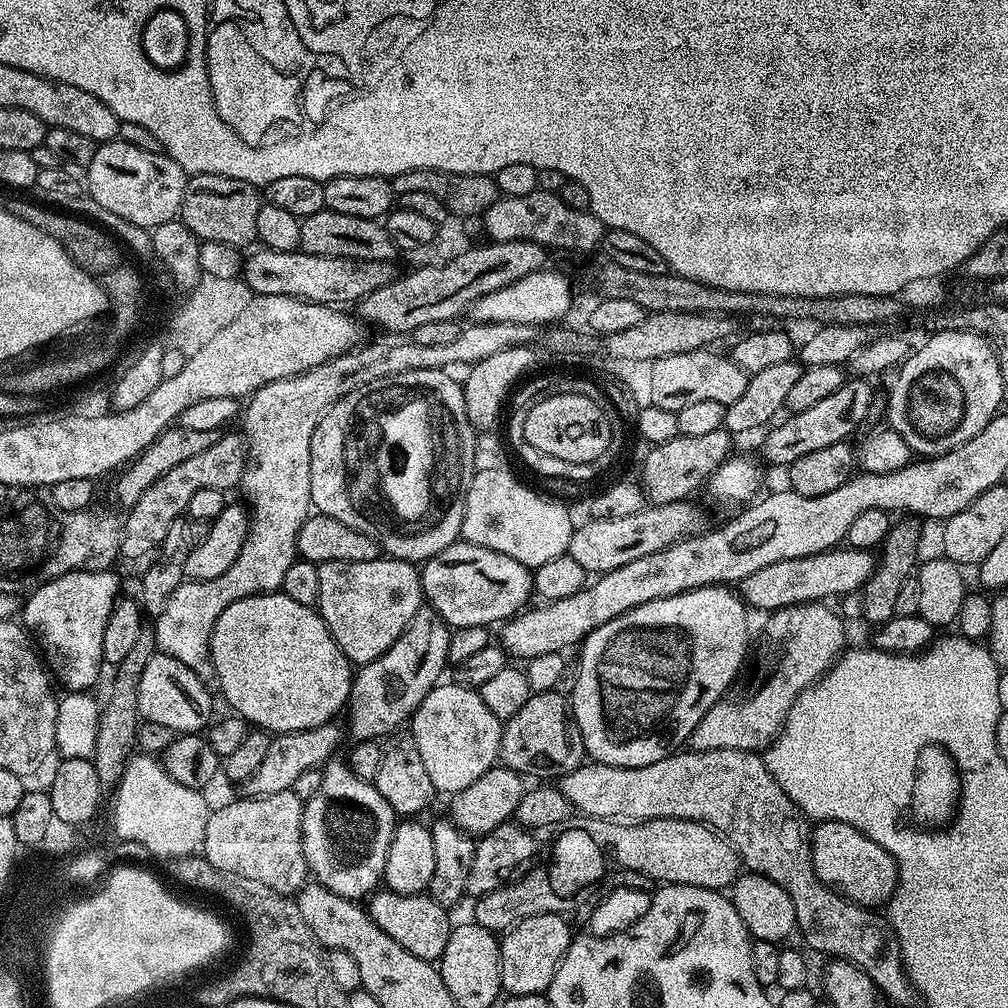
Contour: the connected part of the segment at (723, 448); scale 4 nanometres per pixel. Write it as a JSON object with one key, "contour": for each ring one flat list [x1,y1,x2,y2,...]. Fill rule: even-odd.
{"contour":[[719,428,714,430,714,434,702,434,699,438,678,435,670,442,649,447,648,457,644,460,644,480,642,479,645,497,653,505,673,504,689,499,693,495,691,492,699,484,701,487,729,459,733,451,731,439,733,437,724,428]]}

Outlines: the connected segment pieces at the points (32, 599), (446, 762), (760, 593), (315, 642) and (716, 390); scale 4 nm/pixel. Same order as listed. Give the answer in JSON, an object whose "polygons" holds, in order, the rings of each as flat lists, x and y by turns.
{"polygons":[[[112,570,67,572,37,588,25,599,28,600,25,604,23,601,23,627,38,638,42,652,44,647,43,655,51,675,59,683,61,680,65,689,83,692,91,689,91,684,100,676,104,664,102,634,118,599,116,591,120,588,120,580,114,573]],[[441,682,426,694,410,717,410,734,416,740,418,754,430,773,437,793,455,794,474,786,500,760,504,724,482,702,479,691,467,684]],[[837,546,826,552,802,558,786,558,782,562,770,562,762,570,754,570,738,585,739,595,749,609,771,614,780,608,789,608,795,604,824,602,835,596,841,598,848,592,863,589,864,583,871,578,878,567,878,560,871,551,863,548]],[[265,594,263,596,251,596,242,598,237,604,231,604,226,612,220,616,220,621,212,631,212,661,214,670,217,672,217,680,220,683,219,695,228,699,228,704,233,713,247,720,249,725,263,730,269,734,283,734,285,732,301,732,317,728,329,723,350,700,350,669,349,660,340,653,337,644,332,643,330,630,325,628,323,620,319,619,315,611,309,610,306,606,293,604,290,598,282,594]],[[714,351,670,354,653,361,653,403,662,410,677,413,682,406,691,406,694,402,722,402,725,406,738,402,748,385,749,373]]]}

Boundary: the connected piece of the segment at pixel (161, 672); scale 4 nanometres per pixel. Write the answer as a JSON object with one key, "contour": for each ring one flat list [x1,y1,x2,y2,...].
{"contour":[[153,654,150,662,146,662,146,670,142,670,138,690,137,713,144,720,158,722,158,726,170,726,177,734,196,734,209,727,212,716,213,693,178,658,170,658,163,654]]}

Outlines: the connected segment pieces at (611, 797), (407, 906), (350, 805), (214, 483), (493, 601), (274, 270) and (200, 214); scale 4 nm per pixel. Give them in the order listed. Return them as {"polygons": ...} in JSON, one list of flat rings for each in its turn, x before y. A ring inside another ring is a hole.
{"polygons":[[[708,748,705,752,677,750,650,766,637,768,585,762,559,777,558,787,565,801,577,808,577,813,594,816,598,820,617,820,622,824,645,824,648,820,693,820,707,824,727,840,747,871,770,878,770,882,778,882,778,886,790,894,799,935,804,935,805,942,814,951,825,952,828,958,856,964,873,980,881,997,888,999,889,996,896,1004,908,1004,917,999,918,993,904,970,904,961,900,959,896,931,883,915,845,900,839,892,833,892,820,881,812,861,809,817,788,797,786,790,774,782,763,755,741,748]],[[380,890,367,901,368,913,372,920,394,938,410,954,429,962,439,961,450,942,450,936,454,927,454,920,451,920,449,909,444,908,431,895,421,894,400,894,391,890]],[[333,758,329,760,324,765,322,771,324,777,320,783,320,788,306,801,304,805,304,817,302,818,302,842,304,843,304,853,306,854,308,869,319,883,330,889,334,894,338,894,347,900,360,902,365,898,371,897,381,887,384,879,384,871,386,870,386,854,390,854,390,842,392,841,392,835,398,823,398,817,396,811,390,806,390,802,386,802,386,798,382,798,382,794,378,794,375,783,367,780,359,780,343,759]],[[228,434,217,435,214,446,210,446,206,450,202,450,202,454,194,454,194,458,186,458,186,462,182,462,178,466,174,466,174,470,170,470,166,474,162,474,162,478,158,478,158,482,154,482,154,486,150,486,150,490,146,490,146,494,142,494,142,498,131,507,132,512,123,521,124,538,120,541,120,556,128,560,140,560,143,556,148,556,157,551,160,545,164,543,166,534,170,534,170,526,174,526,176,520,181,519,188,511,188,503,190,497,198,490,218,490,227,493,228,488,236,488,240,479,244,476,246,467,246,440,243,435,224,436]],[[467,542,454,543,423,561,419,573,420,590,427,607,434,609,452,630,488,628,507,622,527,605,524,603,528,596,533,595,532,572,524,564]],[[269,248,259,250,242,264,242,279,257,296,289,296,309,300,311,304,329,306,355,305,365,300,374,290,395,280,398,269,392,262,366,262,350,258,319,256,309,252,275,252]],[[196,174,189,179,184,191,179,219,183,220,197,240,222,242,240,250,243,249,243,244,256,240,258,210,261,203,262,196,257,185,214,174]]]}

